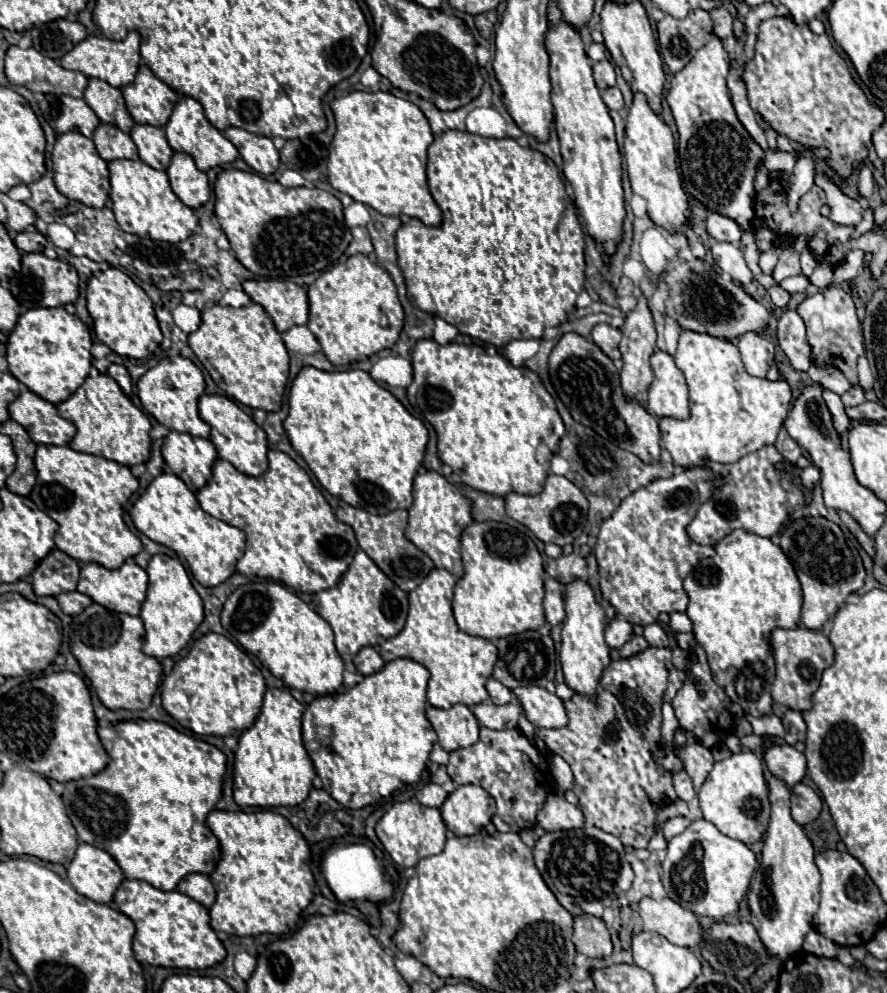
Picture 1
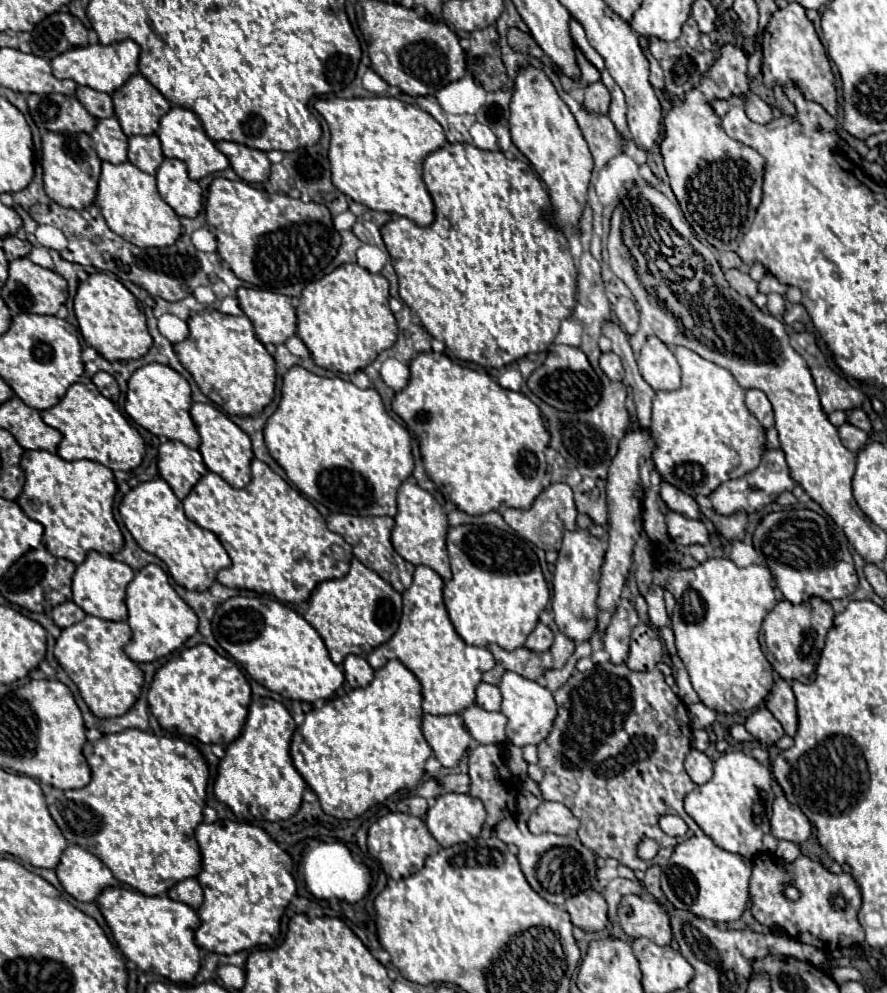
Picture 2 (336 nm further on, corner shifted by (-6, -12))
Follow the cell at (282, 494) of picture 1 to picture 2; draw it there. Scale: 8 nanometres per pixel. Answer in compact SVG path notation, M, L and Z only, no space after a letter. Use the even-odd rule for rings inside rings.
M260 460L252 462L252 482L242 490L232 488L214 472L202 476L192 492L184 498L184 512L192 522L214 532L232 558L232 566L218 574L218 582L228 588L234 586L254 592L260 592L262 588L266 594L272 594L280 602L300 604L310 598L312 590L318 584L346 576L354 558L352 546L340 534L328 530L322 514L294 486L290 486L268 464Z

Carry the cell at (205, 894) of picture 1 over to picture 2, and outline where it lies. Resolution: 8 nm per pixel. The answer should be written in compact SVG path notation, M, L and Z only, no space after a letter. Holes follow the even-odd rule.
M188 878L188 880L178 882L176 886L170 888L168 896L172 900L188 904L194 910L198 910L202 906L202 902L204 902L204 892L202 892L202 888L200 888L200 884L198 884L196 878Z

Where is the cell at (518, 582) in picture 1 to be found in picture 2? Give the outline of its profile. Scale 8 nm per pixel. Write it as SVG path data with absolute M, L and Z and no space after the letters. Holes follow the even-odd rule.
M472 524L450 528L446 544L454 576L444 584L444 602L460 638L472 646L488 646L492 642L504 650L516 650L524 646L530 630L534 630L534 626L538 624L540 612L550 600L550 590L532 546L518 534L498 530L496 526Z

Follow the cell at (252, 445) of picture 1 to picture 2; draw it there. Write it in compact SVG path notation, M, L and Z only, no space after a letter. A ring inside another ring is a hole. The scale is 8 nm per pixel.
M192 404L190 414L192 414L192 420L202 438L202 444L198 450L204 458L204 464L208 466L208 470L222 476L234 488L246 488L252 480L250 462L254 460L252 442L248 438L248 434L242 432L232 420L228 420L228 416L224 412L220 412L212 404Z

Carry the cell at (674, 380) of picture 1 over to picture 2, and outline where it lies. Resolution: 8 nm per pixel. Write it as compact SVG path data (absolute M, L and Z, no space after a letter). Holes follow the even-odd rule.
M648 336L646 344L640 350L638 368L642 378L656 390L678 390L680 386L680 366L672 354L672 350L658 340L656 336Z

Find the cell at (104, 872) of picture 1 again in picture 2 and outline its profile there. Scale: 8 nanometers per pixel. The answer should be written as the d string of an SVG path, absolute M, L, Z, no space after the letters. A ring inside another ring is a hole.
M68 846L64 850L56 874L64 890L80 902L94 902L108 886L126 886L114 878L98 856L82 846Z

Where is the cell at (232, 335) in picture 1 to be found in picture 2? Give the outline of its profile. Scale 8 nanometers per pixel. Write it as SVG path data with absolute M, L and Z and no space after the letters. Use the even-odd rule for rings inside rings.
M206 310L192 314L188 326L190 336L174 344L174 352L182 366L194 376L200 390L226 414L260 414L274 398L276 362L258 340L252 322L246 316L226 316L218 310Z

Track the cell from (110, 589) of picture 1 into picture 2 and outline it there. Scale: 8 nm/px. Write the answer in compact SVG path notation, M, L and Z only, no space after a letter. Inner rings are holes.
M88 552L86 560L76 568L76 574L72 576L72 600L92 616L98 616L102 620L126 620L126 586L130 584L130 578L134 578L134 570L120 562L114 560L112 556L104 556L98 552Z

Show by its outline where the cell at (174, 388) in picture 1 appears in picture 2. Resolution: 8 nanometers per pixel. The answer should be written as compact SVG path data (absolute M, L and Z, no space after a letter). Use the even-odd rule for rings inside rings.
M152 362L152 364L138 368L128 380L128 394L126 394L124 410L138 426L146 428L154 436L164 436L168 440L184 442L190 448L198 448L200 434L192 422L190 406L192 406L190 384L182 374L178 374L170 366Z

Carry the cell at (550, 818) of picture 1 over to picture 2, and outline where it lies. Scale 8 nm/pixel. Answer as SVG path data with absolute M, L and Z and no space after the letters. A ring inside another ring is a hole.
M544 800L536 812L528 820L528 828L532 834L560 834L560 836L570 836L576 832L580 826L578 818L560 802L548 802Z

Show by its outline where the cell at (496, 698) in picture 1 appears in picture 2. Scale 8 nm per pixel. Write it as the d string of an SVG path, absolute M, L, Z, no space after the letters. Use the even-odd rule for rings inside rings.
M480 682L476 688L476 704L484 710L500 710L502 706L502 694L498 686Z

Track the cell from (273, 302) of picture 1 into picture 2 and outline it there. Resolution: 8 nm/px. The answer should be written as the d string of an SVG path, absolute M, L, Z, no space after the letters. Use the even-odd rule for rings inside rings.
M238 288L242 312L252 320L262 344L284 344L296 334L296 308L290 296L258 288Z

